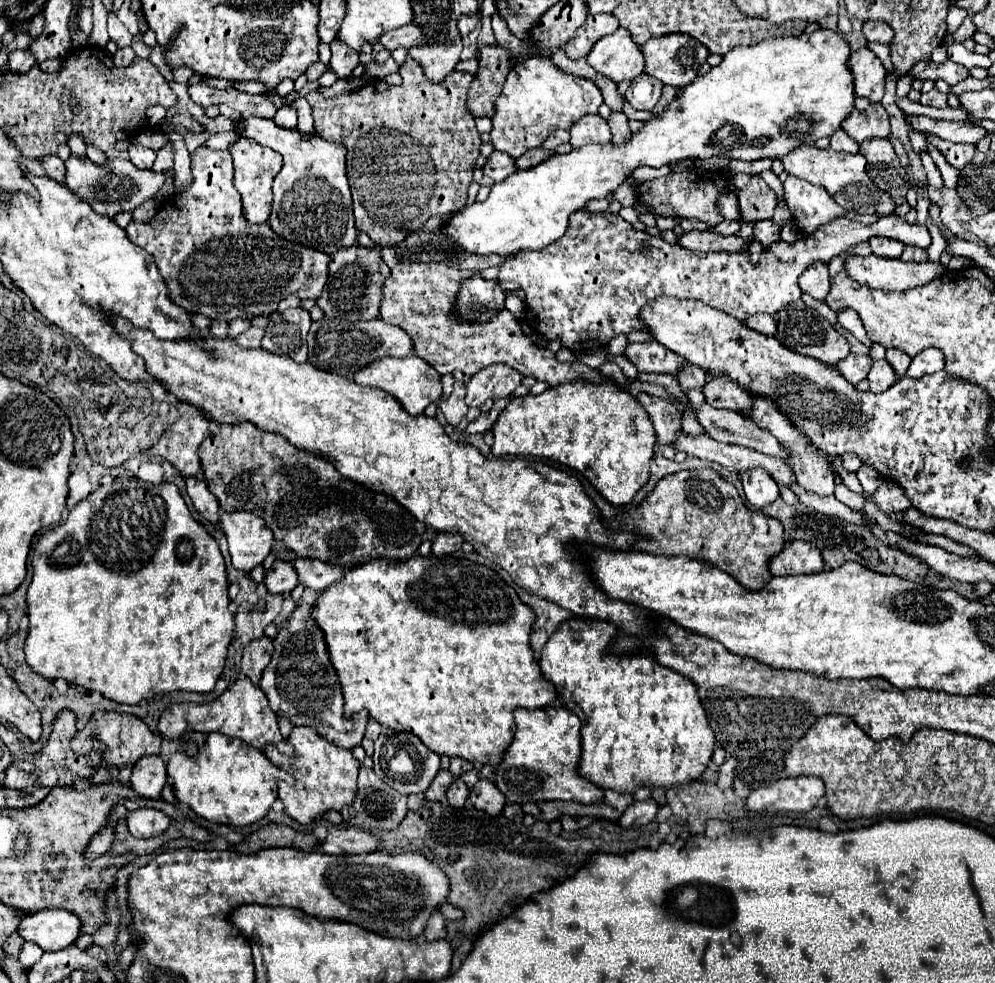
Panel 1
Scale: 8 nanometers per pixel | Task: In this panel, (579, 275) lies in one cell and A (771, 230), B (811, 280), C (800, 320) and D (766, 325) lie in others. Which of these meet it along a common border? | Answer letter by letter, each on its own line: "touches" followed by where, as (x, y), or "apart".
A: touches (772, 244)
B: touches (805, 269)
C: touches (787, 307)
D: touches (758, 313)

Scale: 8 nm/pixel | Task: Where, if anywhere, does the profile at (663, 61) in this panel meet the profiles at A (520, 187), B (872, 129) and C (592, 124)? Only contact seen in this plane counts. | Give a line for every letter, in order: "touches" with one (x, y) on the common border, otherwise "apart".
A: touches (690, 82)
B: apart
C: apart

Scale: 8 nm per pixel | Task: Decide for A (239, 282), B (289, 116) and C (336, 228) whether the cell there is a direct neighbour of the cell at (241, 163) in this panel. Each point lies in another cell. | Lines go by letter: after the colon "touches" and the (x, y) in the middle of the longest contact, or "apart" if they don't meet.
A: touches (240, 194)
B: apart
C: touches (275, 175)

